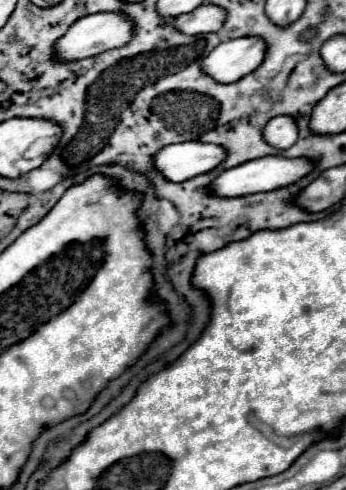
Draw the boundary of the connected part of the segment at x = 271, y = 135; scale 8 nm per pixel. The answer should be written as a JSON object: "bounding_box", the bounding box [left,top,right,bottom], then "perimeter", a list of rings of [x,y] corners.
{"bounding_box":[262,117,298,151],"perimeter":[[[274,117],[266,123],[262,137],[270,147],[284,151],[298,139],[298,129],[294,129],[294,121],[290,121],[290,117]]]}

